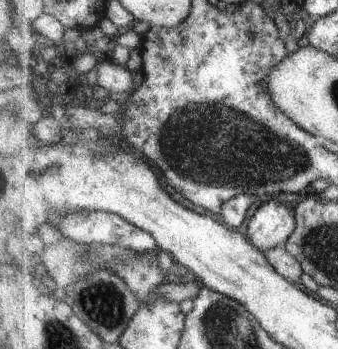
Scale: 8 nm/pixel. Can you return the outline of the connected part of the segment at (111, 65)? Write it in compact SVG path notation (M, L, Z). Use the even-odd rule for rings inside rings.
M111 57L102 59L96 68L98 85L108 90L110 95L124 97L137 90L131 71Z

